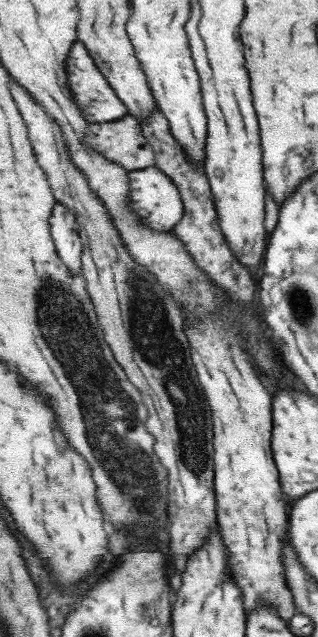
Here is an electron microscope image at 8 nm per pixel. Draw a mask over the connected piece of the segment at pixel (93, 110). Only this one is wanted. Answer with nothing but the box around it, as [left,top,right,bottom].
[67,41,130,123]

